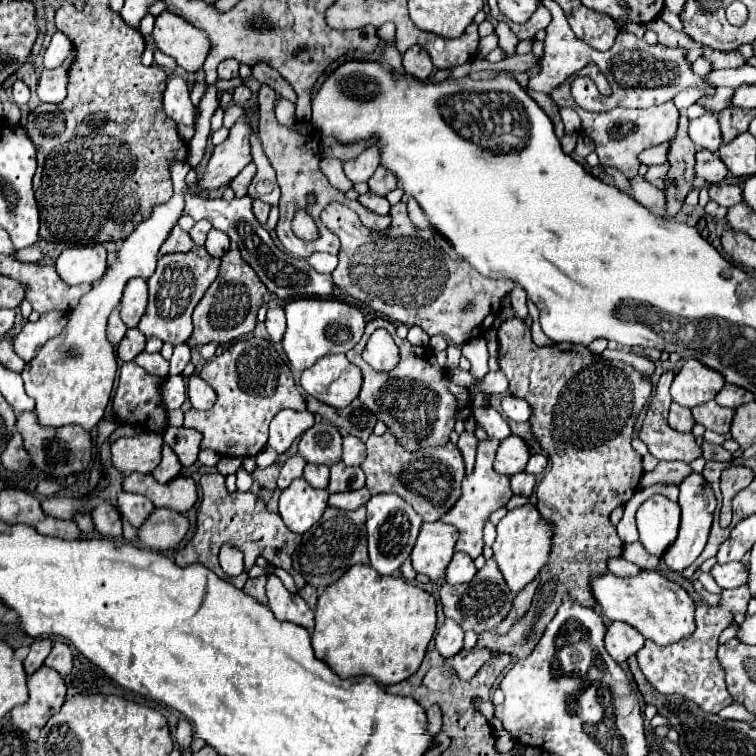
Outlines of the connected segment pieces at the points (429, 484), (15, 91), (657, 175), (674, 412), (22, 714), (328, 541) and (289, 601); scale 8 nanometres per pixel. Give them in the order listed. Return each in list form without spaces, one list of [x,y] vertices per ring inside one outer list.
[[[386,431],[380,437],[372,435],[366,441],[366,447],[368,455],[360,467],[366,475],[366,487],[372,495],[398,493],[424,517],[424,521],[440,521],[440,517],[446,515],[452,509],[454,501],[458,501],[458,497],[462,495],[460,485],[466,475],[466,469],[462,453],[456,443],[448,441],[440,447],[436,445],[408,451],[402,449],[402,445],[398,445],[396,437],[390,431]]]
[[[16,81],[14,87],[12,87],[12,99],[14,99],[14,103],[18,103],[18,105],[26,105],[28,99],[30,99],[30,89],[28,89],[28,85],[22,83],[22,81]]]
[[[668,163],[656,165],[656,167],[648,167],[648,173],[644,175],[644,179],[646,179],[648,183],[652,183],[654,187],[664,189],[664,177],[666,177],[666,173],[668,173]]]
[[[672,403],[670,405],[670,415],[668,415],[668,425],[676,431],[682,431],[682,433],[690,431],[694,427],[694,419],[692,419],[690,409]]]
[[[42,667],[30,675],[28,691],[30,699],[10,711],[12,723],[24,733],[32,727],[44,727],[46,721],[60,711],[66,697],[66,683],[58,671]]]
[[[328,507],[322,519],[302,535],[302,543],[296,547],[294,555],[294,569],[304,575],[306,583],[314,585],[316,589],[324,589],[326,585],[338,581],[352,565],[368,563],[368,549],[366,549],[366,509],[342,511]]]
[[[268,575],[268,607],[276,615],[276,619],[292,621],[308,631],[314,629],[314,611],[306,605],[300,595],[292,595],[276,575]]]

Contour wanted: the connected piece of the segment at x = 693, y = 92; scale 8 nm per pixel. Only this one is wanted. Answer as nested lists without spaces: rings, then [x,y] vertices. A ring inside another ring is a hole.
[[[690,87],[685,91],[678,93],[674,97],[674,104],[677,109],[680,111],[682,109],[686,109],[692,104],[694,104],[697,99],[699,99],[702,95],[713,95],[716,91],[716,87],[709,87],[706,90]]]

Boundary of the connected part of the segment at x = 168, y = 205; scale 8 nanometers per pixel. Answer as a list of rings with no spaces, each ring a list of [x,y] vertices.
[[[176,193],[166,203],[154,205],[152,215],[122,241],[122,247],[116,251],[116,259],[108,265],[104,277],[68,313],[66,329],[58,337],[46,341],[46,345],[38,351],[34,361],[26,363],[20,375],[24,379],[26,393],[36,401],[38,421],[44,427],[80,425],[82,429],[90,431],[104,417],[118,367],[114,347],[106,337],[108,317],[112,309],[120,305],[128,279],[148,279],[154,273],[158,251],[170,235],[170,229],[178,223],[178,219],[184,213],[184,195],[186,193]]]

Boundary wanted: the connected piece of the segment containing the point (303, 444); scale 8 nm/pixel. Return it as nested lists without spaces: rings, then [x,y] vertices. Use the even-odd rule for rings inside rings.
[[[316,423],[302,435],[298,451],[308,463],[336,465],[342,455],[342,435],[330,423]]]

